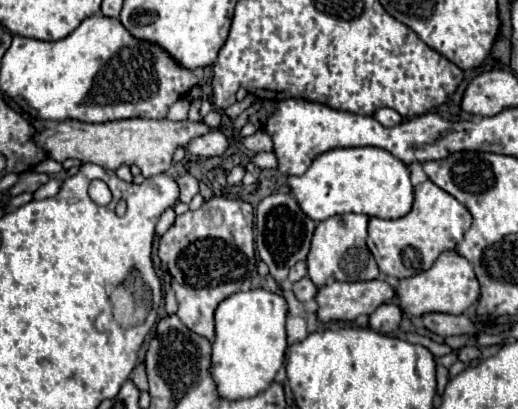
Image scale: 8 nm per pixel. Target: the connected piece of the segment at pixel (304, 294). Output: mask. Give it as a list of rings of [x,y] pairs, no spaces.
[[[304,276],[302,280],[294,282],[292,292],[294,292],[294,296],[296,296],[300,302],[308,302],[308,300],[314,300],[318,288],[312,284],[312,280],[308,280],[308,276]]]

